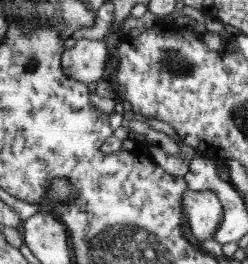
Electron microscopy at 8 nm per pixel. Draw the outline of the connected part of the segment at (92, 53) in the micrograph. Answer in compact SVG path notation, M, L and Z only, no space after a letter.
M79 39L76 44L62 54L63 70L75 81L96 85L105 76L106 64L109 60L109 51L103 41L99 39Z

